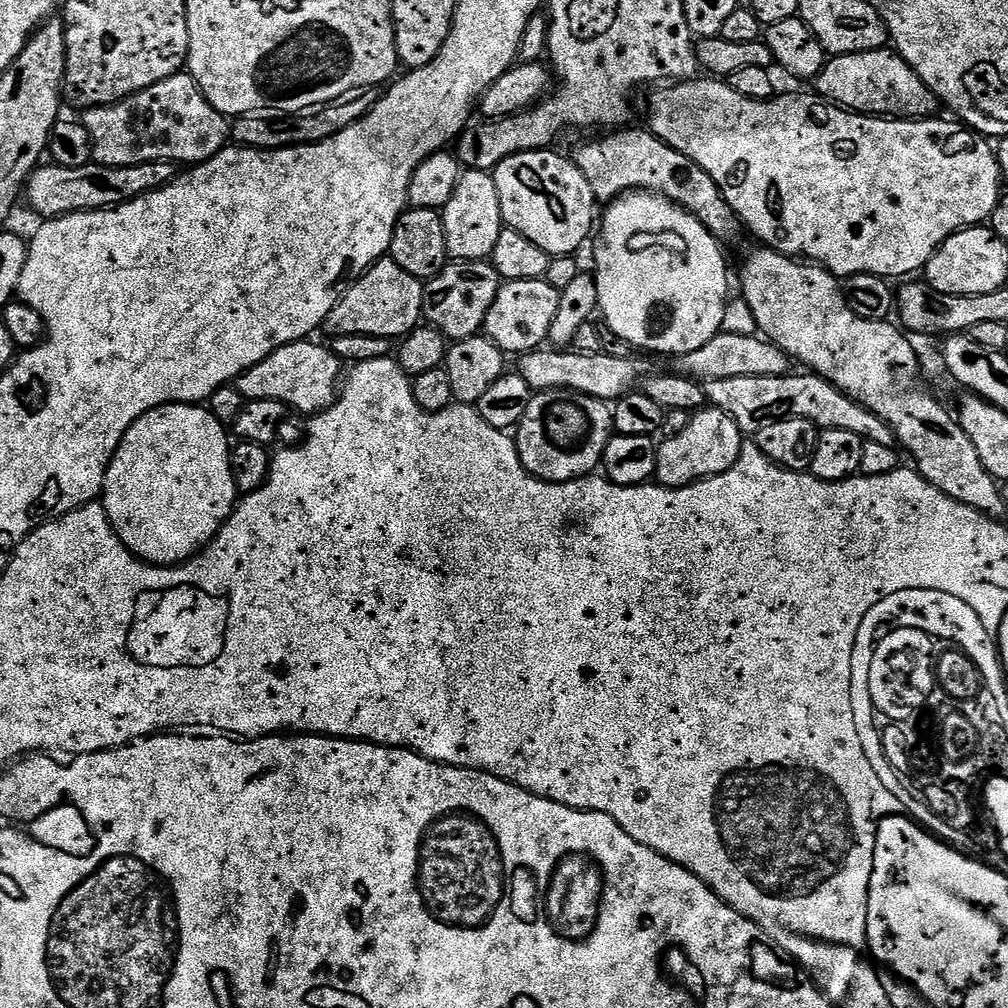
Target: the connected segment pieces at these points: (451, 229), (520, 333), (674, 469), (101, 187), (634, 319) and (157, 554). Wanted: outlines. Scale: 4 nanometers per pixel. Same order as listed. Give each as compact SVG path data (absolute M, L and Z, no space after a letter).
M468 170L461 175L450 202L442 210L448 255L456 262L488 260L498 234L504 224L504 215L498 202L495 179L489 173Z
M547 279L510 280L501 283L494 304L486 310L482 329L506 354L535 352L545 343L554 322L554 313L558 311L560 289L550 286Z
M705 406L689 419L686 430L677 436L669 436L656 450L655 483L663 484L665 488L684 488L687 484L694 484L698 480L705 480L708 476L717 476L734 462L738 462L738 454L746 443L745 433L722 410Z
M170 160L142 162L134 166L102 166L95 162L86 166L63 168L48 162L37 167L26 181L26 200L40 218L65 216L67 212L99 212L111 210L117 204L136 200L147 192L153 192L171 184L178 175L177 165Z
M633 190L617 196L607 205L608 213L598 224L596 269L599 315L604 315L607 331L633 349L645 348L648 354L679 358L706 346L721 332L722 314L730 299L728 264L724 261L721 241L698 218L673 200L656 192Z
M167 404L142 414L126 430L104 479L102 503L118 538L147 564L171 566L204 551L238 503L225 425L199 404Z

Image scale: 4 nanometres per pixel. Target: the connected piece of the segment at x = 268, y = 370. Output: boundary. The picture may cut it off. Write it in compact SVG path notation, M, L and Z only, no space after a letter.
M311 339L296 340L274 350L266 358L262 358L262 362L250 366L250 370L241 372L234 381L234 387L244 395L245 401L282 402L297 413L305 412L305 417L308 418L315 416L317 412L324 412L336 401L342 384L342 362L331 347L324 345L323 348L320 344L312 343Z

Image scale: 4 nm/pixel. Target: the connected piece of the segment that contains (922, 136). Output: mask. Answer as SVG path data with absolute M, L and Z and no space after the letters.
M697 78L694 80L681 80L679 82L669 83L667 86L660 86L655 89L656 92L648 100L648 124L647 127L659 138L662 142L666 142L674 150L678 150L686 158L690 158L702 170L706 170L706 174L710 174L710 178L714 178L714 182L720 187L720 195L723 196L725 202L736 211L736 217L740 219L741 225L745 229L749 228L754 235L760 239L761 245L767 246L775 250L775 252L782 252L786 256L793 258L803 258L805 261L811 262L819 267L827 268L833 276L837 278L847 278L849 276L857 276L858 274L874 274L875 276L883 276L885 278L893 278L892 276L904 276L900 278L908 278L911 272L927 269L928 260L932 255L938 251L946 242L946 238L950 238L956 232L961 232L963 228L974 228L983 225L985 222L991 221L992 212L998 206L1002 195L1000 183L1002 177L1000 175L1000 167L996 161L995 147L985 137L981 136L979 132L973 132L971 128L965 126L963 123L957 122L955 119L947 118L948 120L940 120L941 118L925 118L922 120L902 120L899 118L881 118L879 116L866 116L858 112L851 111L846 108L841 108L827 100L819 94L811 94L807 96L806 93L800 92L797 96L783 96L777 94L770 100L751 100L742 94L738 94L738 90L734 90L723 79L720 78Z

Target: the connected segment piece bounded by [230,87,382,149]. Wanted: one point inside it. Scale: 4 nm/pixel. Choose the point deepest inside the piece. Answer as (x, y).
(263, 129)

